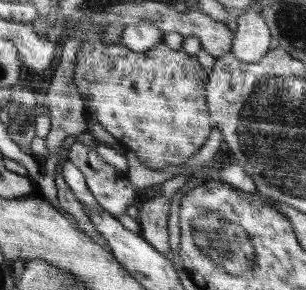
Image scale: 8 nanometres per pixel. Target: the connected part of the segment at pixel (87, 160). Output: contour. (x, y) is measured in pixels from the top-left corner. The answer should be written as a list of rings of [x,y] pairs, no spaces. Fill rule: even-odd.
[[[70,140],[68,149],[68,161],[72,162],[83,174],[86,180],[87,188],[92,192],[96,201],[102,206],[103,210],[111,213],[113,216],[127,213],[127,207],[133,203],[139,203],[135,200],[135,192],[131,185],[130,172],[123,174],[120,170],[109,165],[96,151],[96,147],[87,146],[80,141]]]

